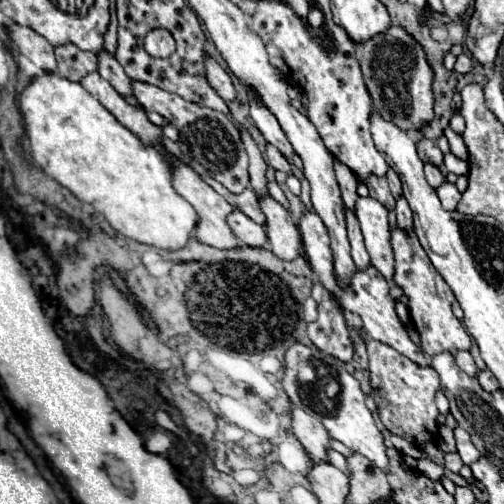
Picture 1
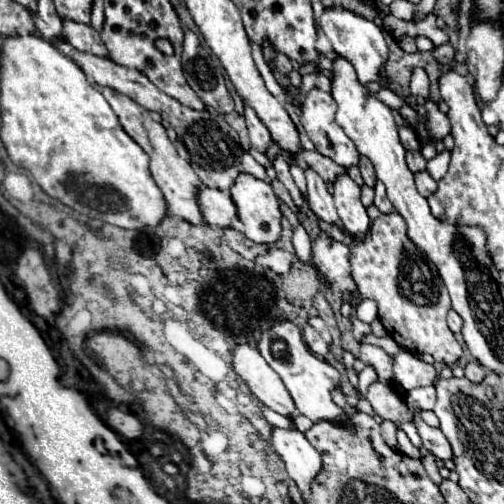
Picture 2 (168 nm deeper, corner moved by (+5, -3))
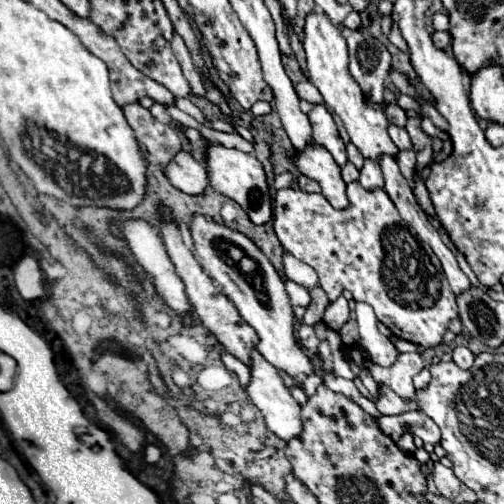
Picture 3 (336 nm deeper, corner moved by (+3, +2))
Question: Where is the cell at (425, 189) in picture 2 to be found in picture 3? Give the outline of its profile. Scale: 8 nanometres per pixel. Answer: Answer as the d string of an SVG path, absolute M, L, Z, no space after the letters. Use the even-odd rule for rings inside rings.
M413 149L397 151L395 161L397 161L403 177L407 177L407 181L413 181L413 173L415 173L415 151Z

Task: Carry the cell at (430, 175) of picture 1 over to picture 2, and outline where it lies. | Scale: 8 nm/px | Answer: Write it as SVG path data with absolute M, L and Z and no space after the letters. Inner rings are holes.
M407 152L407 166L413 174L419 174L427 168L427 160L421 156L421 152Z

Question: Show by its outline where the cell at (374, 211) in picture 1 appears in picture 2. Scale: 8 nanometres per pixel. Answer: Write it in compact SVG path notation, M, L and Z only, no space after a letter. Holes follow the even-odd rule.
M339 176L335 180L333 198L345 230L353 234L355 242L363 242L369 232L371 220L367 216L367 208L361 204L361 188L349 176Z

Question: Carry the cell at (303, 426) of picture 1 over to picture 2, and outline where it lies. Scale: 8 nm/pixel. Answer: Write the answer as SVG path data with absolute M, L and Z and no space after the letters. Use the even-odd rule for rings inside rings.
M243 344L235 348L233 354L233 366L235 372L249 384L251 392L257 396L259 402L263 402L267 408L275 410L283 418L297 418L299 412L293 406L293 400L289 398L289 392L281 378L267 366L263 356L257 348Z

